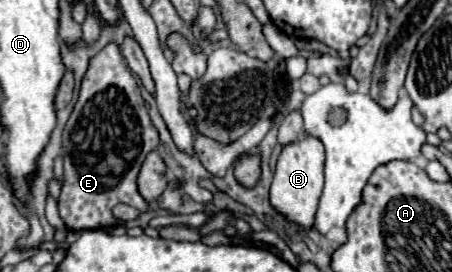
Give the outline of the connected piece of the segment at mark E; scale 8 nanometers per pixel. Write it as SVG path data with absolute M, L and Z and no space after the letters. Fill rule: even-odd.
M107 45L99 55L91 59L89 71L81 83L79 101L75 103L75 109L63 129L63 147L61 157L65 163L65 181L61 187L59 197L59 215L65 221L65 225L71 231L77 229L105 229L111 225L117 225L121 221L113 219L111 209L117 203L131 205L139 211L147 209L147 201L137 191L137 173L141 169L141 163L149 151L153 151L159 145L159 135L155 127L151 125L147 107L141 99L139 85L135 83L131 71L125 67L123 57L117 49L117 45Z

